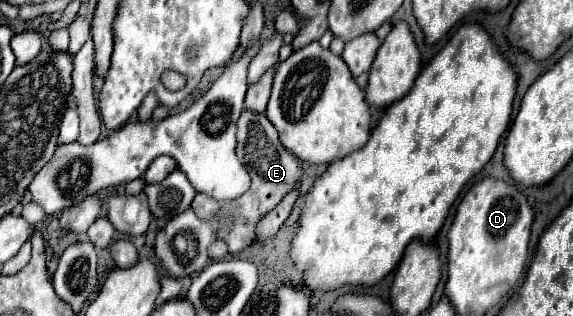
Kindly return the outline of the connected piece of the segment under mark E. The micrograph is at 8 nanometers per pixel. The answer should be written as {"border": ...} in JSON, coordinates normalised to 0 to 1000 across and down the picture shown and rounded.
{"border":[[[424,351],[421,377],[414,389],[414,491],[421,497],[421,509],[431,522],[435,547],[438,547],[438,598],[421,617],[410,636],[375,636],[361,617],[340,617],[337,630],[337,661],[347,687],[354,687],[361,699],[361,687],[375,687],[375,674],[396,661],[396,674],[410,674],[410,699],[403,706],[403,725],[396,737],[389,737],[389,756],[400,782],[400,801],[410,807],[424,788],[431,788],[435,775],[445,769],[445,712],[452,706],[452,693],[473,668],[515,585],[525,585],[532,547],[525,535],[522,503],[504,484],[501,472],[494,472],[483,415],[476,408],[473,383],[466,383],[462,358],[442,358],[442,351]]]}

